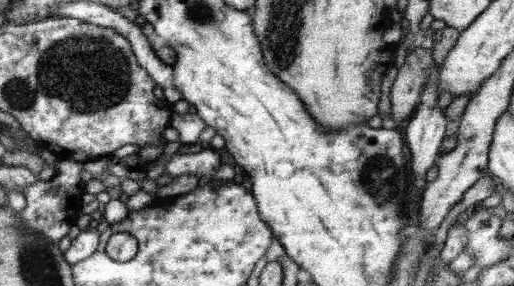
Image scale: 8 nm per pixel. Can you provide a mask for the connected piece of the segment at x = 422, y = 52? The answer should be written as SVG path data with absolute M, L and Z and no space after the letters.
M419 47L410 52L404 65L398 68L399 74L392 84L389 96L392 113L388 115L396 121L396 130L417 108L427 79L427 70L434 66L436 63L432 60L432 50Z

